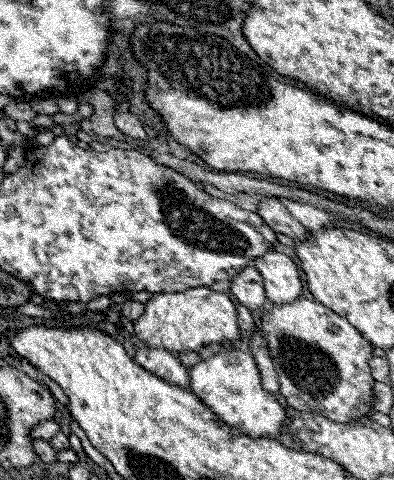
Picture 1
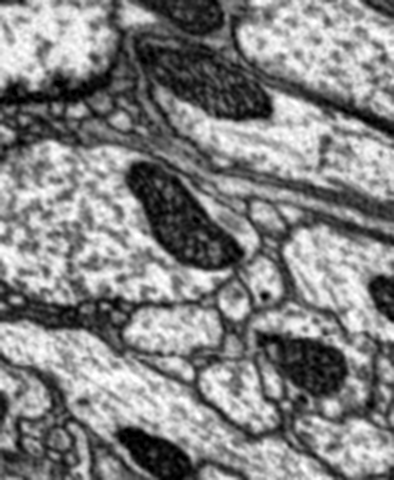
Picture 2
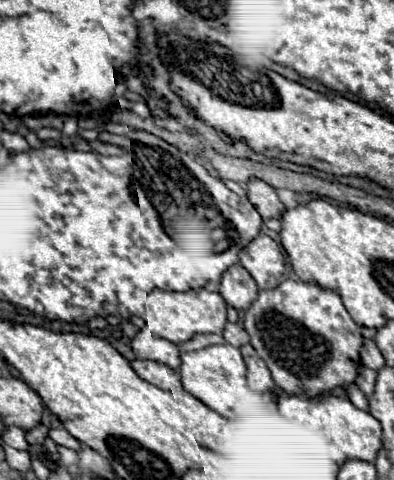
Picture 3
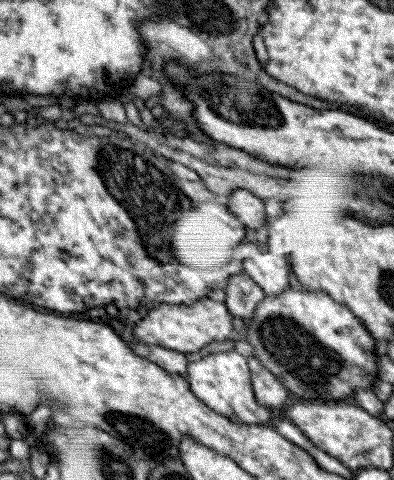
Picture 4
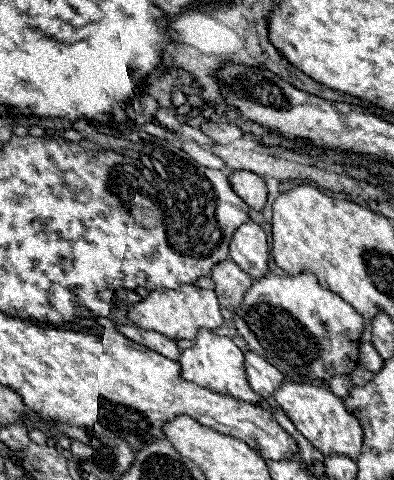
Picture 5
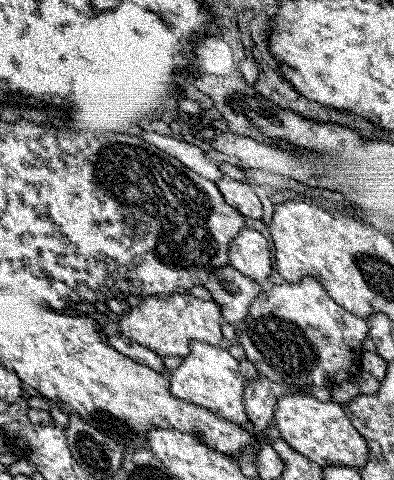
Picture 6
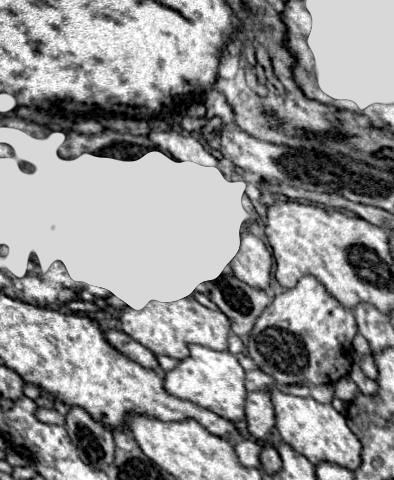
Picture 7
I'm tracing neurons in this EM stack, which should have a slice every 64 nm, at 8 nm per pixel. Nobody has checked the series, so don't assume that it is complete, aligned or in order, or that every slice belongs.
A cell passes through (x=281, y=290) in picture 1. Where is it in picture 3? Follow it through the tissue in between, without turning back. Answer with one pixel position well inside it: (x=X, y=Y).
(x=261, y=257)

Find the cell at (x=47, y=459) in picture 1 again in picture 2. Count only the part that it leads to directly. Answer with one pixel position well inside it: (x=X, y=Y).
(x=32, y=447)

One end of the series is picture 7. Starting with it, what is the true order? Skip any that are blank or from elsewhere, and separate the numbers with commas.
7, 6, 5, 4, 3, 2, 1

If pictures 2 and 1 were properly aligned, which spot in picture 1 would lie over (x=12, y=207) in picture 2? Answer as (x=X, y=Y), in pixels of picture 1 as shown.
(x=26, y=208)

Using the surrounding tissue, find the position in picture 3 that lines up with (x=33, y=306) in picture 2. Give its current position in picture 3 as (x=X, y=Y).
(x=47, y=320)

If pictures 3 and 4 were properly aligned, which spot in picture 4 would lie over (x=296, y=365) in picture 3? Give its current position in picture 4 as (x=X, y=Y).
(x=310, y=378)

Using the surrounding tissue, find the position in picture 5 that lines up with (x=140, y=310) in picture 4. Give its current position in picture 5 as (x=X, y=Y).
(x=141, y=294)

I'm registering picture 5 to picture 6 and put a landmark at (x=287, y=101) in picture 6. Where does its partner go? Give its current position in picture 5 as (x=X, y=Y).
(x=293, y=86)

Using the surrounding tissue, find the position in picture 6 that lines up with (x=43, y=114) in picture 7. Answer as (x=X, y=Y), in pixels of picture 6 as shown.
(x=47, y=113)

